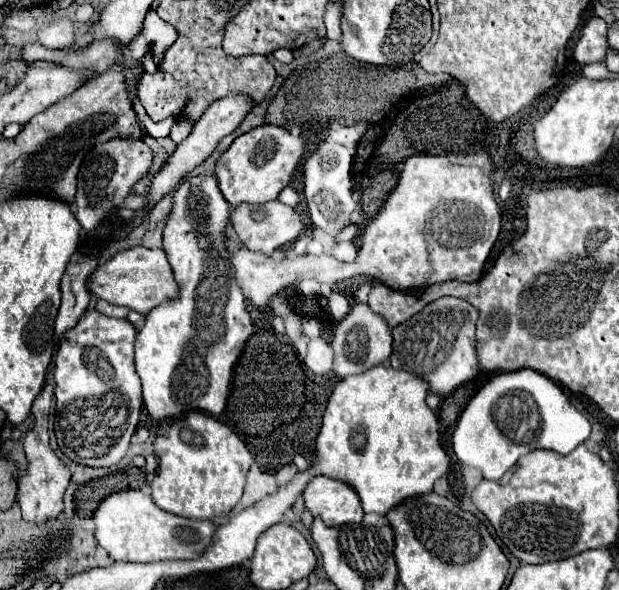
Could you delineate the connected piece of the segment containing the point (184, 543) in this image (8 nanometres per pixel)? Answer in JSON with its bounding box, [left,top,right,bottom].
[94,489,218,561]

